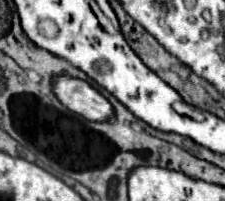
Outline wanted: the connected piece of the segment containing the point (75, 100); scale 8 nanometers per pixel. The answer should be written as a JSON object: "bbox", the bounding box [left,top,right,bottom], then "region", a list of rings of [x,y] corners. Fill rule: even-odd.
{"bbox":[53,76,115,122],"region":[[[67,76],[57,78],[53,92],[63,102],[63,106],[91,122],[109,122],[115,118],[111,102],[83,80]]]}

